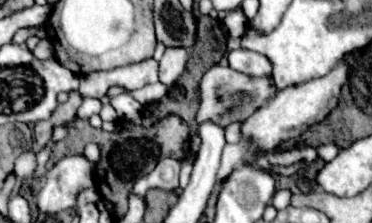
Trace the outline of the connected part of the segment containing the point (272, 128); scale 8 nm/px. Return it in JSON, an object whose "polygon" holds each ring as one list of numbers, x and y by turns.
{"polygon":[[344,57,328,75,310,79,300,85,292,85,282,89,270,103,260,107,246,123,242,123,242,133,252,139,252,151,270,151,282,141,300,137,310,125,320,123,336,105,340,97,340,89,348,79,348,57]]}

